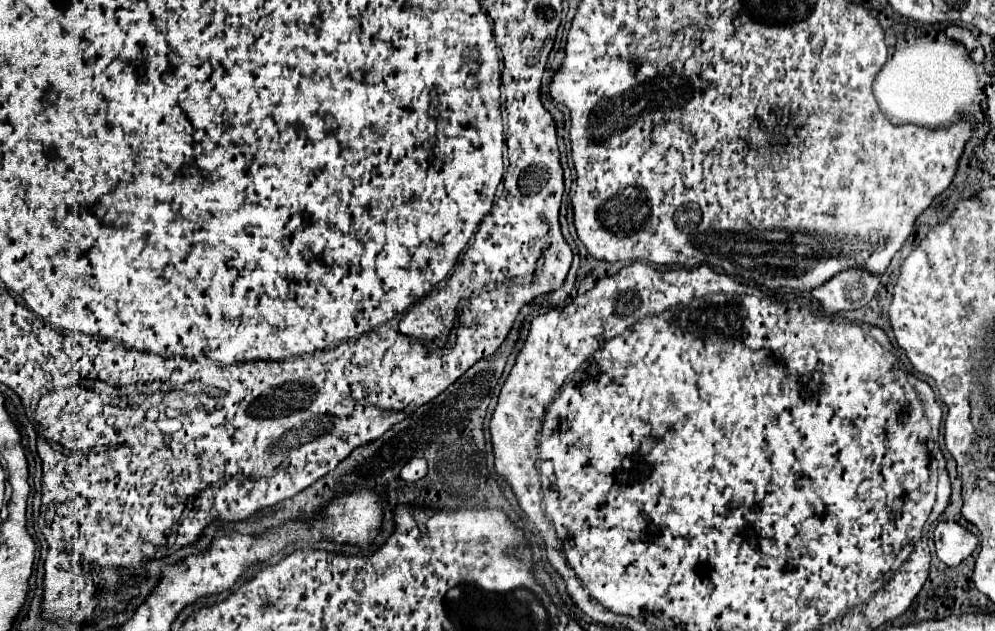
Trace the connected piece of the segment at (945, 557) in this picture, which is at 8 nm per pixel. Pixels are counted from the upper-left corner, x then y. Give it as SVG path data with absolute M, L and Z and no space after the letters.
M939 521L933 541L937 557L949 567L957 567L963 559L967 559L979 543L977 535L961 527L957 521Z

